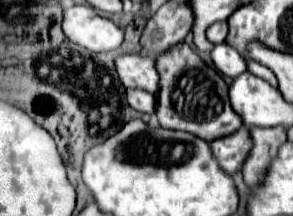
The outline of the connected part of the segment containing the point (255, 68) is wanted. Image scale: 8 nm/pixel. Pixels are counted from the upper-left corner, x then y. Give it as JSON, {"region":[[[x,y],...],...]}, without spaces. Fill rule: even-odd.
{"region":[[[248,61],[248,71],[252,73],[252,75],[256,75],[256,77],[260,77],[260,79],[266,79],[272,87],[276,87],[276,77],[272,75],[272,71],[268,71],[268,67],[264,67],[264,65],[260,65],[260,63],[256,63],[256,61]]]}

